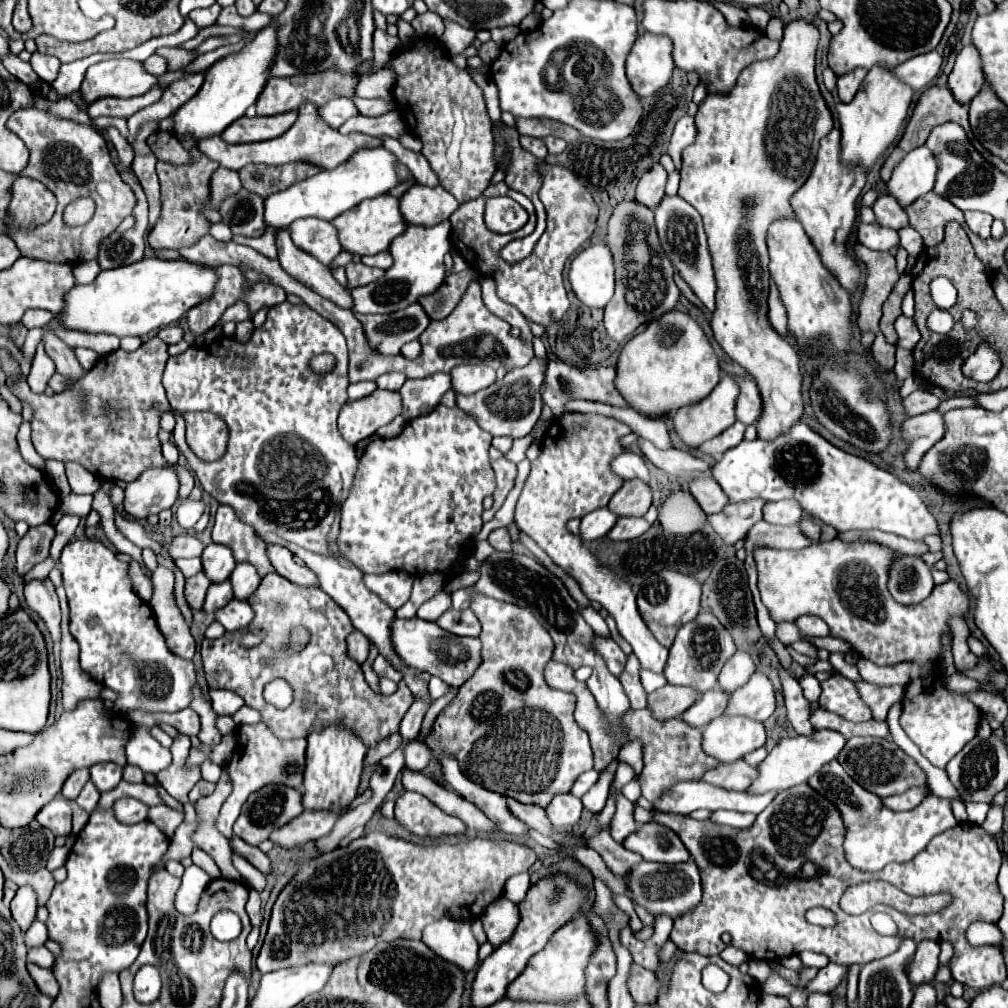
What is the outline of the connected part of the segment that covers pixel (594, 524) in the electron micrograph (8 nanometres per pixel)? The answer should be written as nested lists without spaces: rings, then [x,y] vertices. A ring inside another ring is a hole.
[[[598,508],[596,512],[590,512],[582,518],[580,524],[580,538],[584,542],[592,542],[596,538],[602,538],[608,534],[608,530],[614,526],[618,518],[608,508]]]

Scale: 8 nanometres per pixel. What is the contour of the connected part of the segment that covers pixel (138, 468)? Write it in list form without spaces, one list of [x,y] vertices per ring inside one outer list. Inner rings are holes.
[[[154,336],[154,338],[146,340],[136,352],[116,350],[112,354],[102,356],[86,376],[76,380],[76,384],[72,384],[70,390],[64,390],[60,394],[54,394],[54,396],[34,394],[30,390],[30,386],[26,384],[26,380],[18,382],[16,386],[10,386],[10,390],[16,396],[22,396],[34,408],[32,442],[34,442],[36,452],[42,458],[54,458],[54,460],[62,460],[62,462],[78,462],[100,480],[132,482],[146,468],[174,468],[174,472],[180,480],[178,496],[188,498],[190,490],[195,486],[194,475],[180,464],[166,462],[166,458],[162,456],[162,450],[160,450],[160,440],[158,440],[160,416],[166,412],[172,412],[172,408],[166,400],[166,392],[162,388],[162,372],[164,372],[168,358],[170,358],[168,344],[162,342],[158,336]]]

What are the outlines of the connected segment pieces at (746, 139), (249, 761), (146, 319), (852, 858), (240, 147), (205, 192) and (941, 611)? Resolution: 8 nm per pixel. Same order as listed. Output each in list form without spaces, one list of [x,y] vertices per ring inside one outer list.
[[[798,18],[788,22],[780,50],[774,58],[760,60],[744,68],[728,98],[722,94],[706,96],[694,118],[698,128],[696,140],[682,152],[682,178],[678,194],[700,212],[708,236],[708,250],[714,260],[712,264],[718,284],[716,310],[712,318],[714,338],[720,348],[756,380],[762,398],[762,412],[754,426],[760,440],[778,438],[780,434],[788,432],[804,414],[802,372],[798,366],[798,356],[792,346],[772,330],[766,316],[770,280],[766,232],[768,224],[772,224],[772,220],[778,216],[794,216],[790,196],[810,176],[820,138],[824,138],[834,128],[832,112],[828,110],[814,76],[814,54],[818,40],[820,32],[810,20]]]
[[[250,724],[250,726],[240,726],[236,730],[236,762],[234,766],[228,768],[228,774],[232,778],[232,792],[222,804],[220,816],[216,820],[218,830],[226,836],[232,838],[232,826],[236,818],[240,816],[242,804],[248,800],[248,796],[256,790],[260,790],[264,784],[288,784],[292,788],[302,788],[302,774],[304,774],[304,752],[306,752],[306,740],[276,740],[272,732],[268,732],[266,724]]]
[[[142,258],[132,266],[102,270],[92,284],[76,284],[64,296],[64,310],[58,322],[66,330],[80,330],[90,334],[146,336],[156,332],[186,314],[194,304],[206,300],[216,284],[216,274],[208,266],[196,266],[182,260]]]
[[[832,760],[830,764],[824,764],[820,772],[816,772],[808,784],[816,788],[822,796],[830,798],[836,808],[840,810],[846,826],[846,840],[844,840],[844,852],[848,856],[848,862],[860,870],[880,870],[888,862],[904,862],[916,856],[924,846],[932,840],[932,836],[954,828],[956,818],[952,814],[950,800],[938,798],[938,796],[926,796],[916,808],[908,812],[892,812],[882,806],[880,798],[868,790],[864,790],[860,784],[856,784],[846,770],[840,766],[838,760]]]
[[[302,104],[300,108],[300,116],[296,120],[296,124],[284,132],[278,138],[272,140],[264,140],[264,142],[252,142],[252,144],[236,144],[230,146],[230,168],[238,170],[244,164],[286,164],[286,162],[296,162],[296,160],[308,160],[312,164],[318,164],[322,168],[336,168],[340,166],[344,160],[348,160],[354,152],[362,150],[362,148],[378,148],[382,146],[380,138],[372,138],[366,134],[346,134],[342,136],[338,130],[330,128],[328,124],[324,124],[324,120],[320,120],[318,116],[318,108],[314,104]]]
[[[196,146],[190,152],[194,156],[194,164],[190,166],[172,166],[166,162],[156,164],[156,172],[160,178],[160,192],[162,192],[162,212],[148,236],[150,246],[156,250],[188,248],[196,244],[202,236],[206,236],[212,226],[212,222],[202,216],[202,210],[210,200],[210,178],[218,168],[218,164],[202,156]]]
[[[840,538],[810,544],[800,550],[774,550],[774,548],[754,550],[754,560],[758,568],[758,578],[760,578],[760,596],[776,624],[794,622],[794,618],[804,614],[820,616],[828,624],[830,636],[842,638],[844,642],[852,644],[852,648],[866,660],[878,666],[888,666],[898,662],[916,662],[922,670],[928,670],[938,666],[944,636],[952,638],[948,620],[952,616],[966,618],[970,610],[970,596],[968,592],[960,588],[956,580],[948,580],[946,584],[936,586],[932,590],[932,596],[928,596],[920,604],[914,604],[914,606],[898,604],[886,588],[888,568],[894,558],[896,558],[894,550],[886,546],[878,546],[872,542],[842,542]]]

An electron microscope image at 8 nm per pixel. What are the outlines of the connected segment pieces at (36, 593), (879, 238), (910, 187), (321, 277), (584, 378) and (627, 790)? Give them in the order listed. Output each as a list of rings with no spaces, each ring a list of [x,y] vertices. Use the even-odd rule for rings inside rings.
[[[50,578],[44,580],[30,580],[24,584],[24,596],[32,610],[40,614],[40,618],[46,622],[52,640],[60,640],[60,606],[58,596],[54,590],[54,584]]]
[[[858,224],[858,242],[870,250],[890,250],[898,244],[898,234],[892,228],[880,224]]]
[[[926,146],[910,150],[904,160],[896,166],[890,180],[886,182],[886,192],[896,198],[896,202],[906,208],[920,196],[932,190],[936,180],[936,160]]]
[[[288,230],[278,232],[276,244],[278,244],[278,262],[284,268],[284,272],[288,272],[292,278],[296,278],[298,282],[308,286],[322,298],[334,302],[336,306],[352,310],[354,302],[350,290],[334,280],[328,266],[320,264],[316,258],[308,256],[306,252],[300,252],[300,248],[292,244]]]
[[[550,360],[548,362],[548,370],[546,370],[546,378],[544,378],[542,398],[552,408],[552,412],[554,412],[556,418],[560,418],[566,412],[564,404],[568,400],[574,400],[574,398],[598,400],[598,402],[606,402],[606,404],[612,404],[612,406],[628,408],[628,404],[624,402],[624,398],[620,396],[620,392],[616,392],[616,388],[614,388],[614,376],[616,376],[616,370],[610,368],[610,366],[574,368],[574,366],[568,366],[568,364],[560,362],[560,360]]]
[[[632,778],[632,780],[622,788],[622,794],[624,794],[630,802],[636,802],[641,796],[641,787],[640,784],[638,784],[638,780]]]

